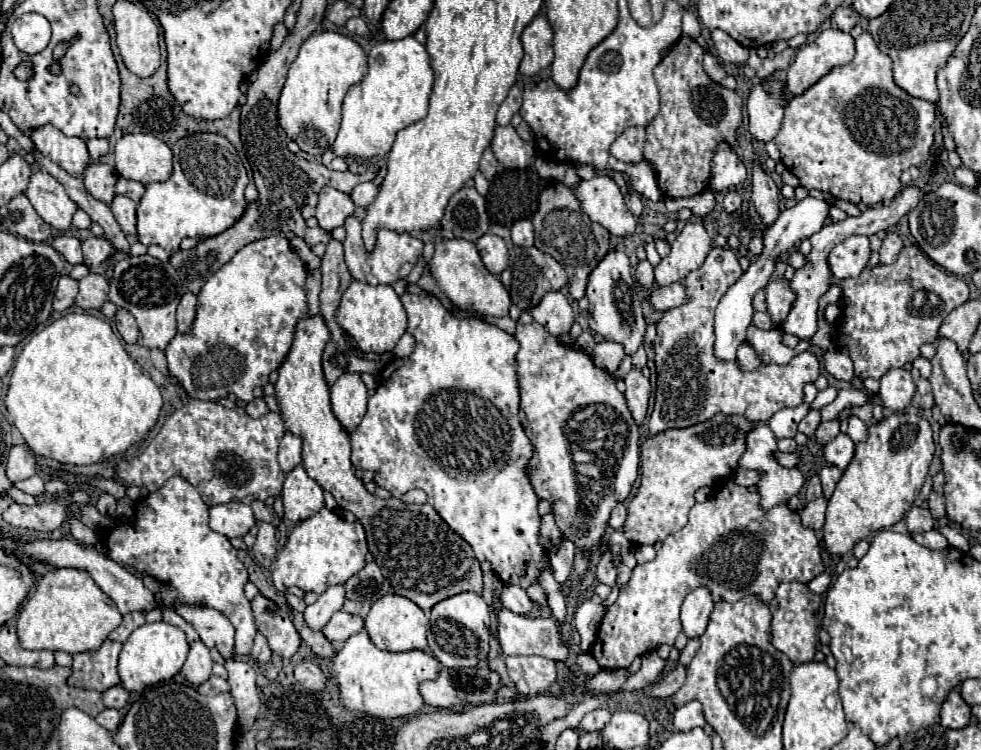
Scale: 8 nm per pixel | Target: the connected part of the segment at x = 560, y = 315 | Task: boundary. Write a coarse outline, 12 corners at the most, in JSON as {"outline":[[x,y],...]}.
{"outline":[[561,292],[529,310],[553,336],[567,334],[573,310]]}

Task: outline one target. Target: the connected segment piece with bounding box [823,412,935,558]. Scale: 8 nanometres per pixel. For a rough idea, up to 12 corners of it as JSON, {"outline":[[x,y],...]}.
{"outline":[[921,414],[869,424],[827,502],[823,544],[845,558],[921,492]]}

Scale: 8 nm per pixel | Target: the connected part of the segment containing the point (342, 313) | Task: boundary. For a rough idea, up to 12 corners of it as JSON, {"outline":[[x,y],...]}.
{"outline":[[353,280],[337,322],[363,352],[391,352],[407,330],[391,286]]}

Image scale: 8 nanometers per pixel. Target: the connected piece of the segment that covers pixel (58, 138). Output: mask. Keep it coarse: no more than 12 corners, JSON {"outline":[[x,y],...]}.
{"outline":[[51,124],[31,140],[71,176],[89,166],[85,140],[69,138]]}

